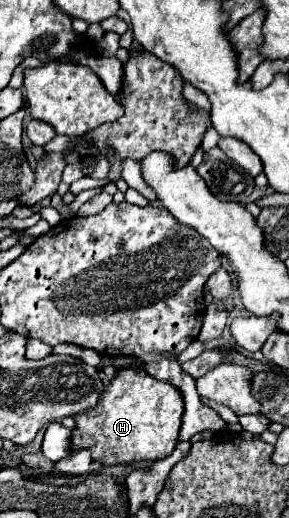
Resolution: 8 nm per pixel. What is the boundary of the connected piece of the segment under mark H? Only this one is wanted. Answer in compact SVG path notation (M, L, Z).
M120 369L118 377L100 395L100 407L88 411L88 415L74 417L76 427L70 435L70 449L72 453L90 449L92 461L102 465L164 459L178 443L182 411L182 395L174 385L150 377L146 371Z

